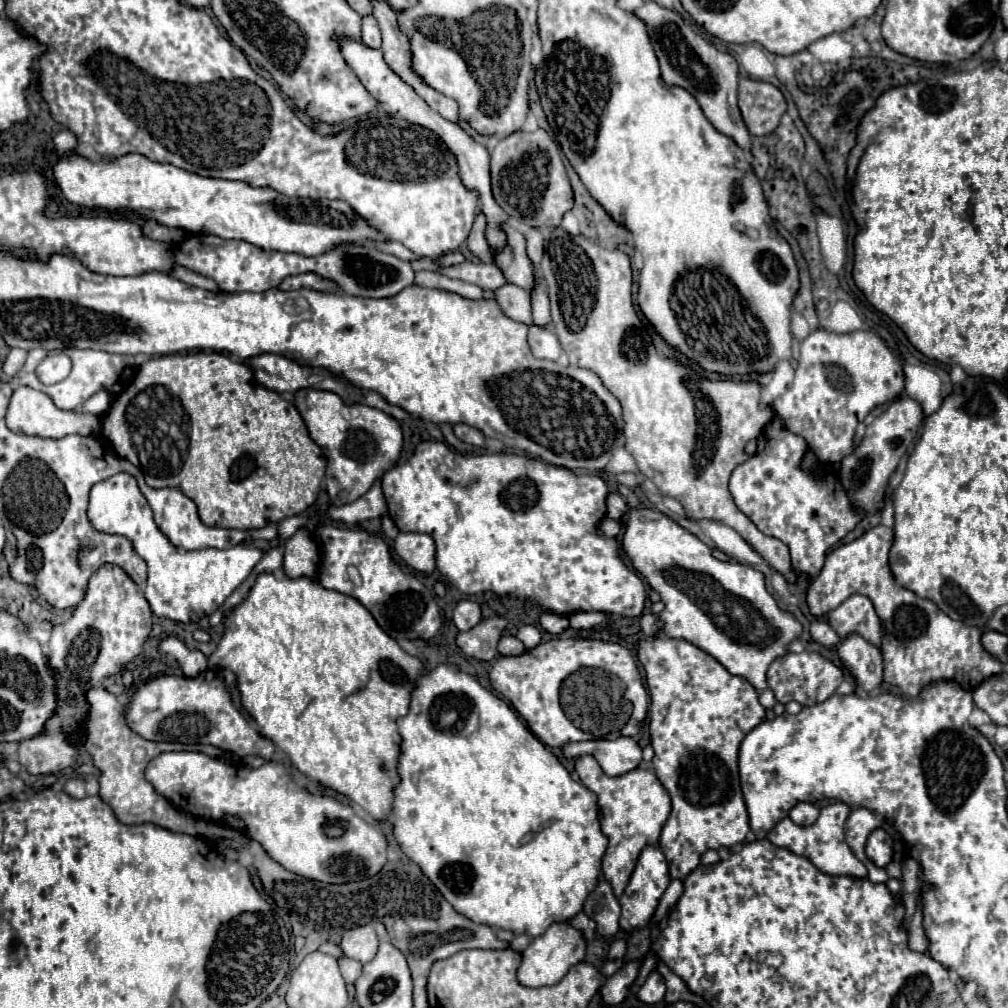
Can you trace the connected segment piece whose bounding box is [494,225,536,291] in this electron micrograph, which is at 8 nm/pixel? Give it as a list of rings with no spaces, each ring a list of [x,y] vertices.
[[[512,225],[510,229],[506,229],[506,233],[510,233],[510,245],[506,245],[506,253],[502,253],[502,257],[494,253],[494,261],[496,265],[502,265],[502,271],[506,273],[506,277],[510,277],[510,283],[532,291],[536,287],[536,275],[534,265],[526,255],[524,235]]]

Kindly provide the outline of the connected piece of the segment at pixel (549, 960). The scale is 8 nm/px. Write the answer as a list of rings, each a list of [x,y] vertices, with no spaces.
[[[552,923],[546,933],[536,937],[528,949],[522,953],[522,965],[518,969],[518,981],[526,987],[544,987],[556,985],[572,965],[580,963],[586,955],[586,939],[580,929],[574,929],[568,923]]]

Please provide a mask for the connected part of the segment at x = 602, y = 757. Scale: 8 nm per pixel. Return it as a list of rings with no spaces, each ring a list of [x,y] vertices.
[[[618,737],[614,741],[598,739],[570,743],[564,747],[564,755],[568,759],[576,759],[580,755],[594,755],[602,771],[612,777],[624,775],[642,763],[642,749],[632,737]]]

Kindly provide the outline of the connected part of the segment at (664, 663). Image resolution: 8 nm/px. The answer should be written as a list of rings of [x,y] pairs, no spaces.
[[[656,637],[654,641],[642,641],[640,643],[640,651],[638,651],[638,657],[640,657],[640,663],[644,665],[644,671],[646,671],[646,683],[648,683],[648,691],[650,691],[650,739],[652,739],[652,747],[654,747],[654,769],[656,769],[656,775],[660,779],[660,783],[664,785],[664,789],[670,793],[670,799],[672,799],[672,813],[662,829],[662,835],[660,835],[660,849],[664,851],[666,855],[666,861],[668,861],[668,867],[670,867],[670,875],[672,879],[680,879],[684,881],[698,865],[700,865],[700,855],[706,853],[708,849],[720,849],[720,847],[734,847],[738,843],[742,843],[750,831],[750,825],[748,825],[748,811],[746,811],[746,805],[744,805],[744,797],[742,797],[742,791],[740,791],[740,777],[738,777],[738,749],[740,749],[740,743],[742,739],[748,735],[750,729],[754,729],[756,725],[760,725],[764,721],[764,707],[760,705],[758,701],[758,693],[756,689],[744,679],[744,677],[736,677],[732,673],[728,673],[714,657],[710,657],[706,651],[698,649],[696,645],[684,641],[684,639],[668,639],[668,637]]]

